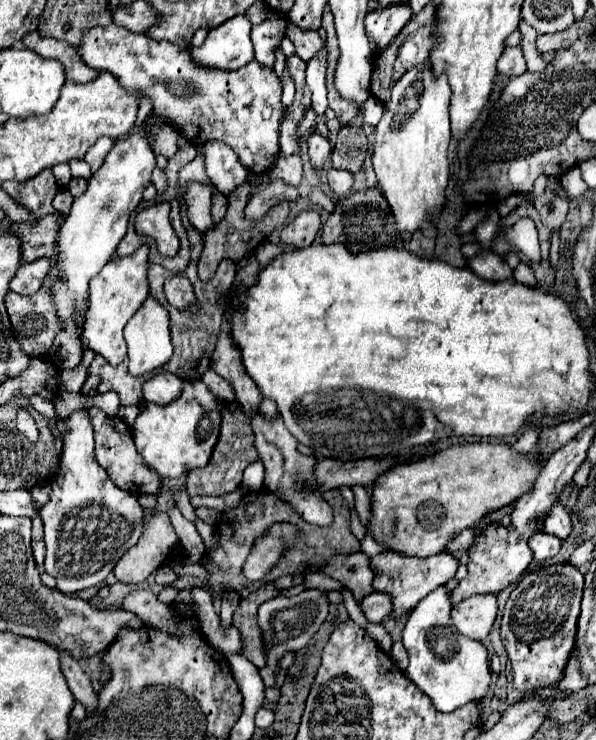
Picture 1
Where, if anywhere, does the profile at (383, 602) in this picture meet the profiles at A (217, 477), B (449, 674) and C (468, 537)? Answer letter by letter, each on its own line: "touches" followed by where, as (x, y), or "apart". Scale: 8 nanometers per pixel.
A: apart
B: apart
C: apart

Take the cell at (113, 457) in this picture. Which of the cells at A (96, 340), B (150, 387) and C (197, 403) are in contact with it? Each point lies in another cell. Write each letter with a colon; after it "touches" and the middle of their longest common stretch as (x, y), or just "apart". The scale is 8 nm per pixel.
A: apart
B: apart
C: touches (140, 455)

